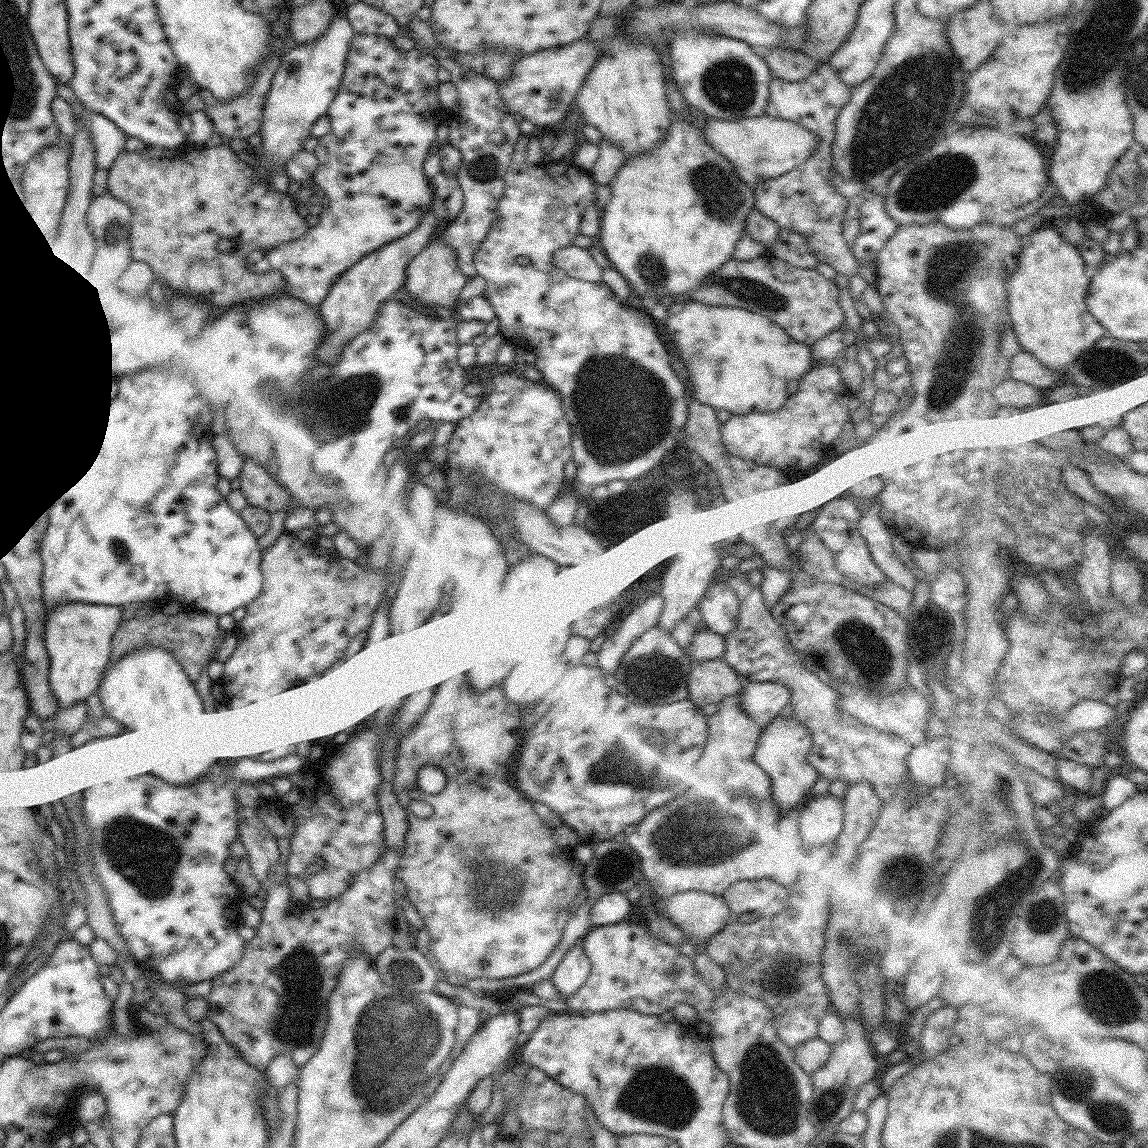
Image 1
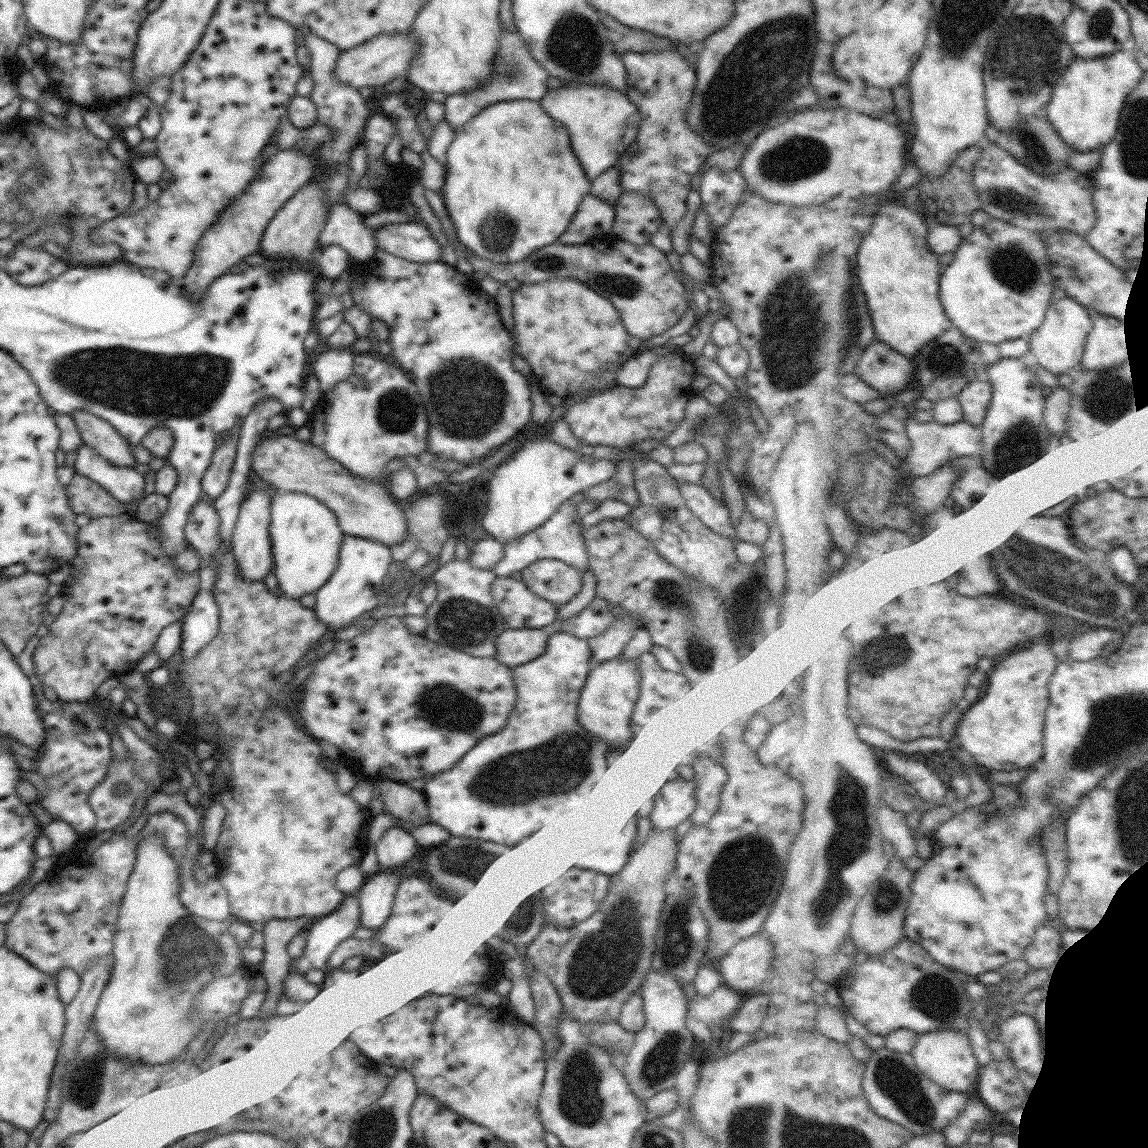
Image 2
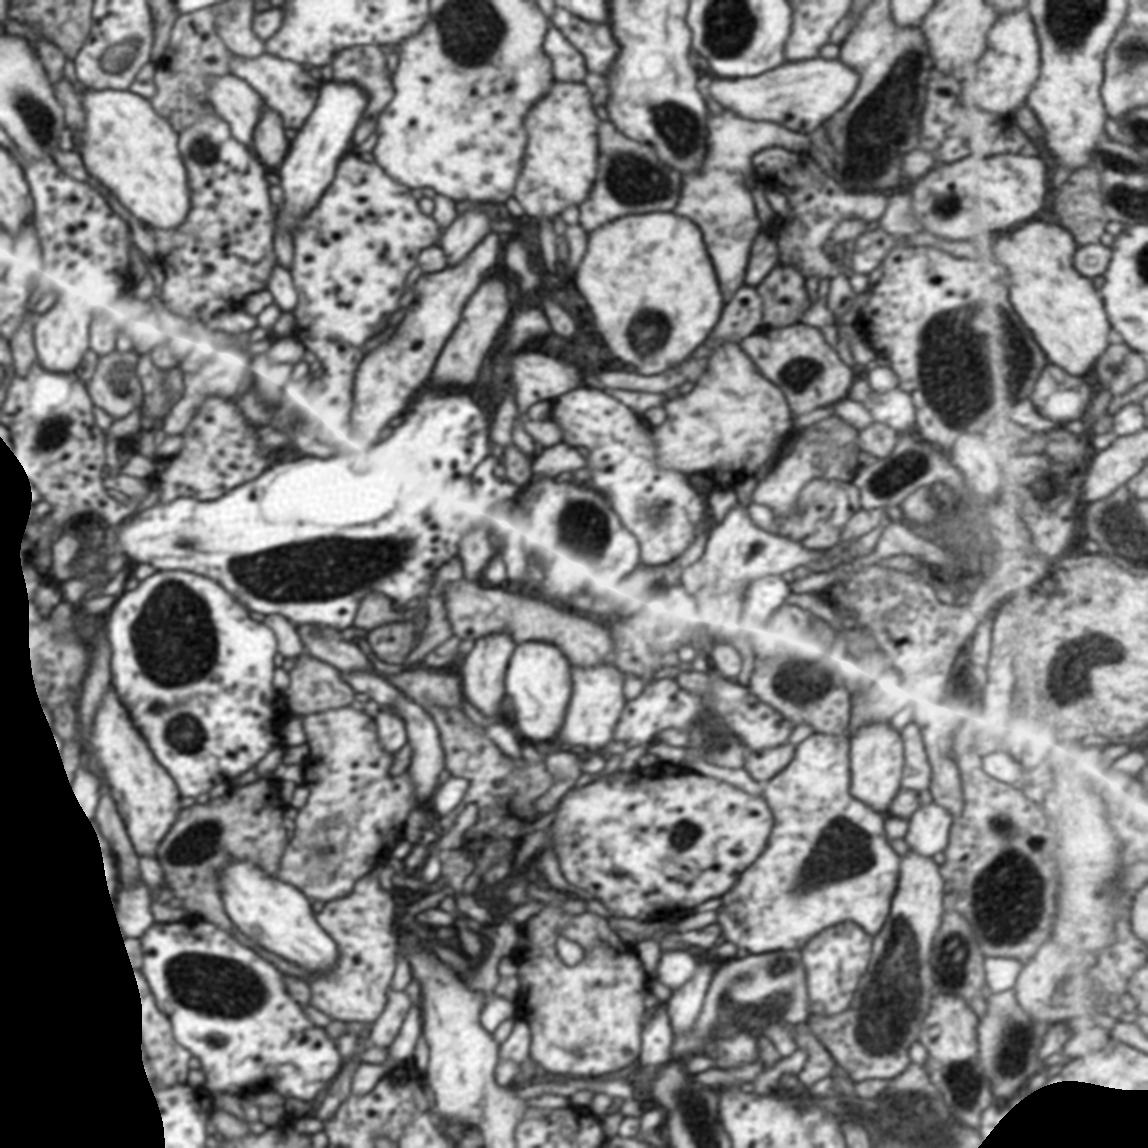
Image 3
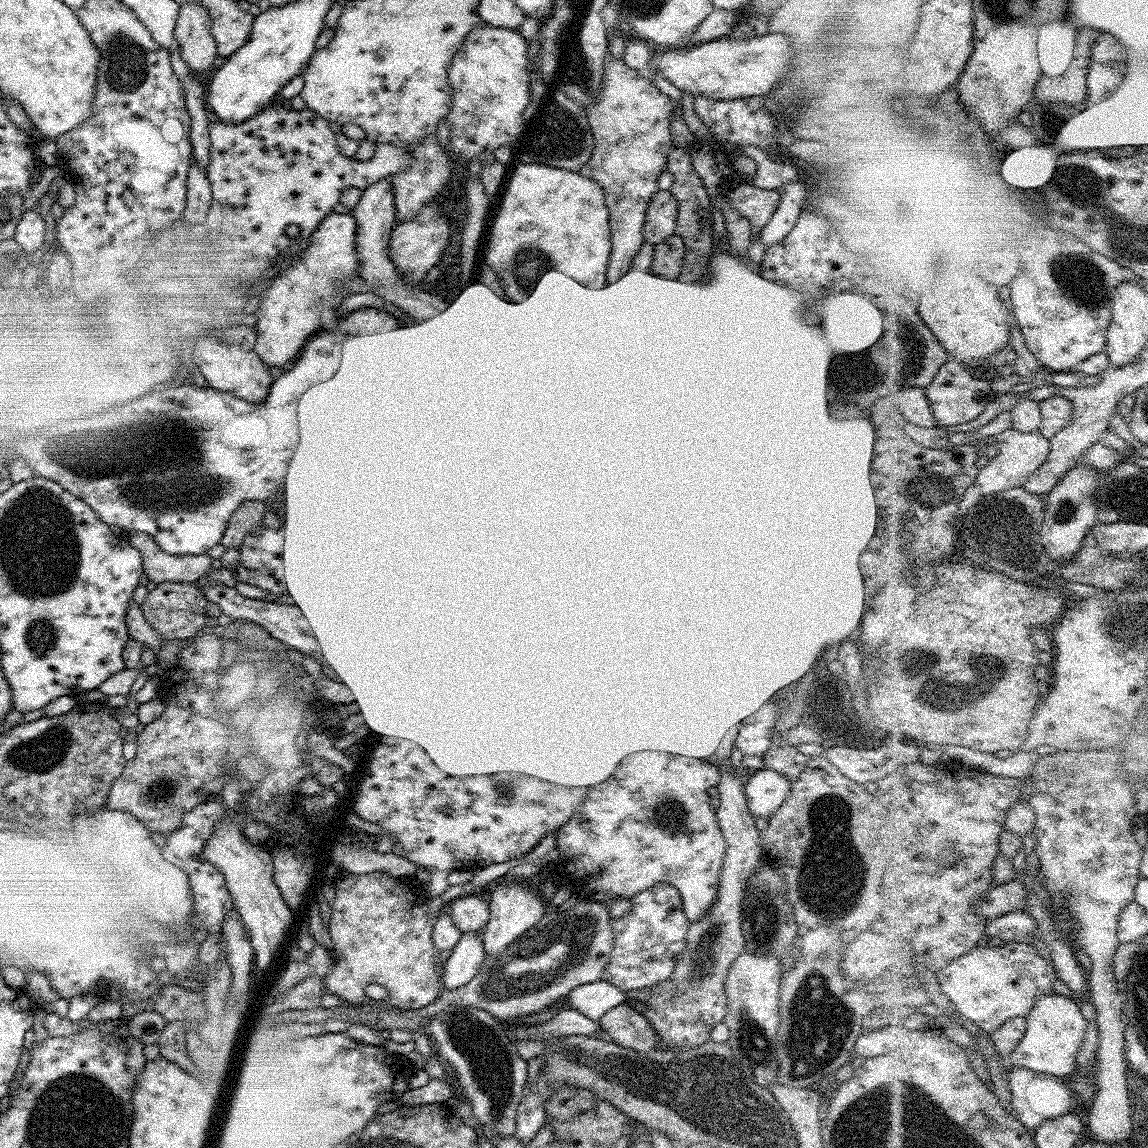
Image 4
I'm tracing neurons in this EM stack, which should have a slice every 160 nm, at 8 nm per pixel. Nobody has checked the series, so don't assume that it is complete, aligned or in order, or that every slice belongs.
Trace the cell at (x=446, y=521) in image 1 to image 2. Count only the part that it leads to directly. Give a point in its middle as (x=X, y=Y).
(x=307, y=544)

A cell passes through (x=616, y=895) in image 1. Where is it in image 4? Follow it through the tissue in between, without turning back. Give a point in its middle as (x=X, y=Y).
(x=470, y=915)

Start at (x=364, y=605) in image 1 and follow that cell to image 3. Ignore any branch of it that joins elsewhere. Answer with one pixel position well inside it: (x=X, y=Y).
(x=349, y=782)

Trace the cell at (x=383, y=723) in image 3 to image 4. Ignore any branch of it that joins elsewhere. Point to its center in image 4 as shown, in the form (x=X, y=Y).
(x=238, y=686)

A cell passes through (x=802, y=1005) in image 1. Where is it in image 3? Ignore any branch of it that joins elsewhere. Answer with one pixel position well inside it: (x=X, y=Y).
(x=872, y=1041)

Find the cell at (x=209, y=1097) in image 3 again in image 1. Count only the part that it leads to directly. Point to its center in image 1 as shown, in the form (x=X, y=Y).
(x=65, y=999)

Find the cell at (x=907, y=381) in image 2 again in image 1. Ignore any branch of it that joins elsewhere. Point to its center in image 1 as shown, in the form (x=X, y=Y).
(x=1027, y=368)

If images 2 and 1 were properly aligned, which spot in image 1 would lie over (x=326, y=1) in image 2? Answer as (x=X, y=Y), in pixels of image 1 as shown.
(x=471, y=30)

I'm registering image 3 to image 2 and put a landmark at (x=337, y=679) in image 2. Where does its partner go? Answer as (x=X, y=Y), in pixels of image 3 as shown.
(x=603, y=823)

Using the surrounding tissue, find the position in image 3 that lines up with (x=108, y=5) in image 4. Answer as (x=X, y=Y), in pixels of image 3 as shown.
(x=172, y=86)

